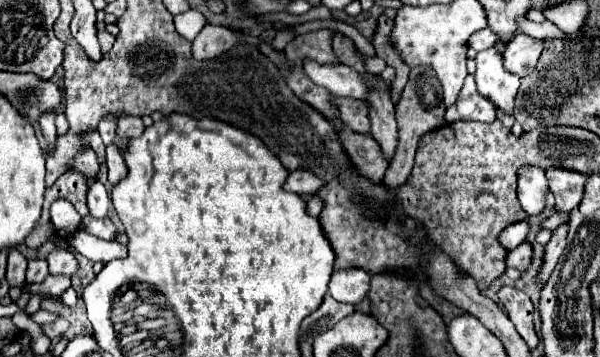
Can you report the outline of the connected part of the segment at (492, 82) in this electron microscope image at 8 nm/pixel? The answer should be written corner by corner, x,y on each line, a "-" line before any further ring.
486,49
476,55
476,85
478,91
494,101
494,105
512,115
514,97
520,87
520,77
504,69
502,53
496,49

